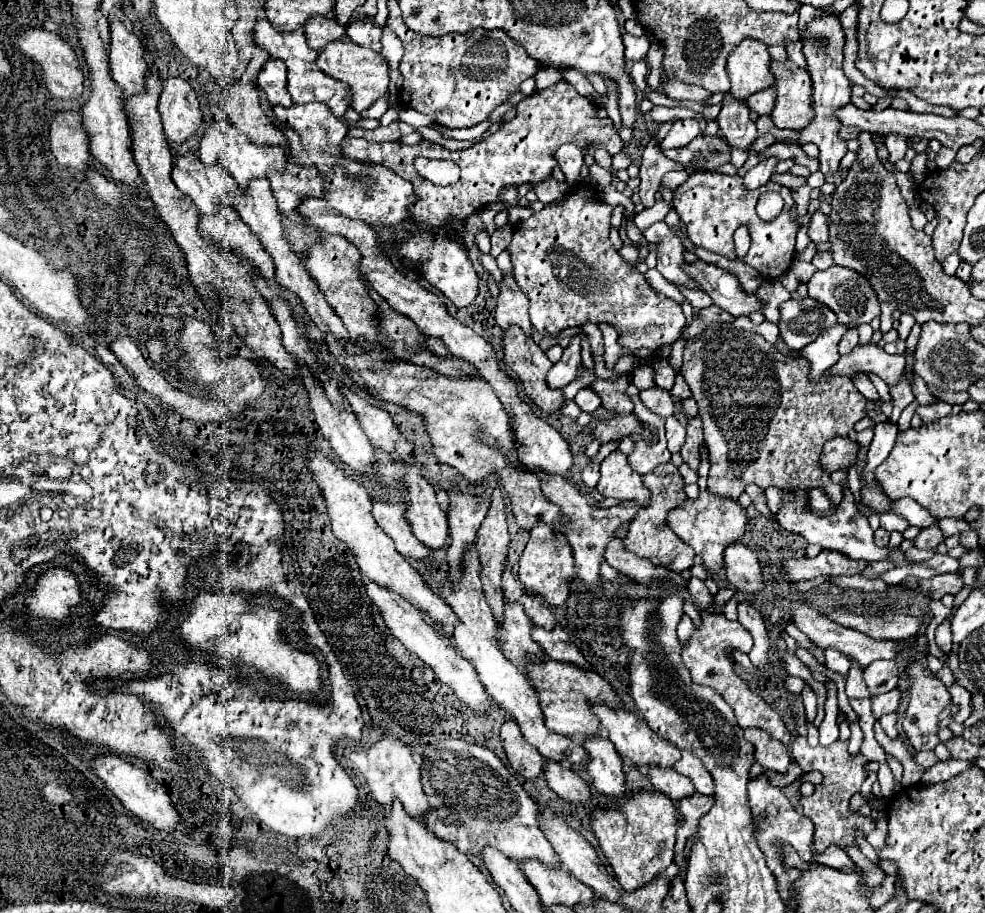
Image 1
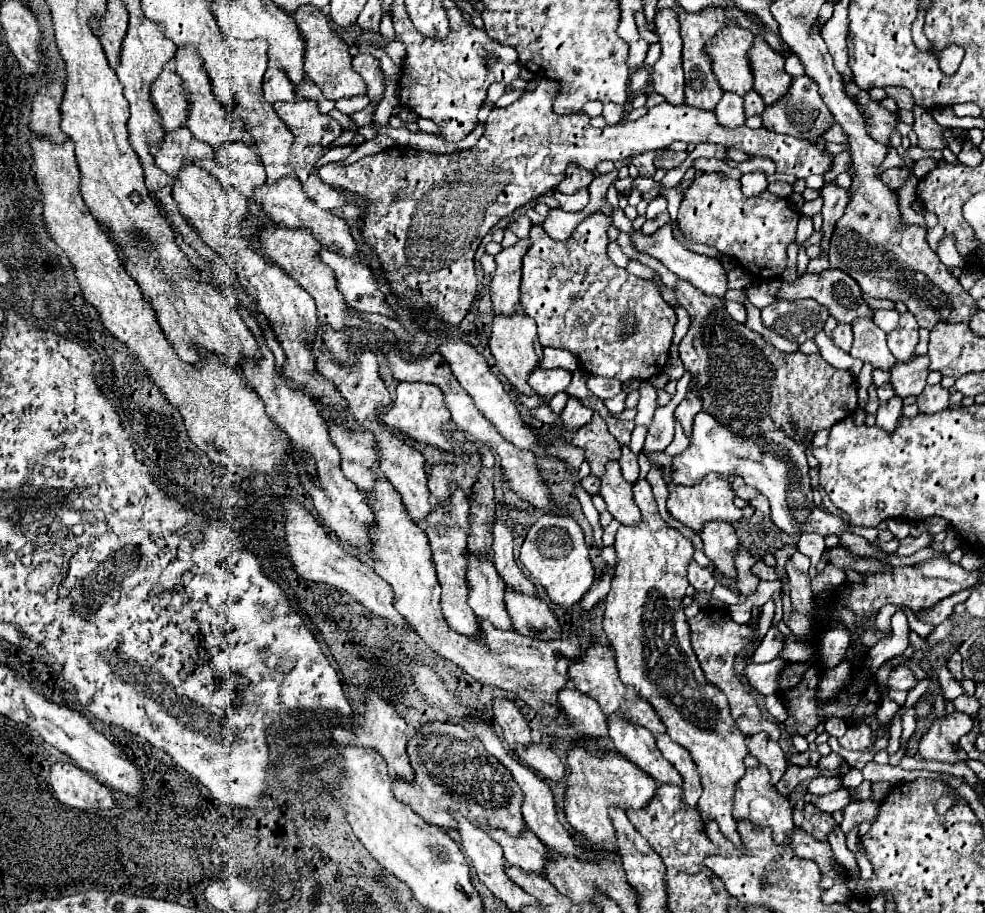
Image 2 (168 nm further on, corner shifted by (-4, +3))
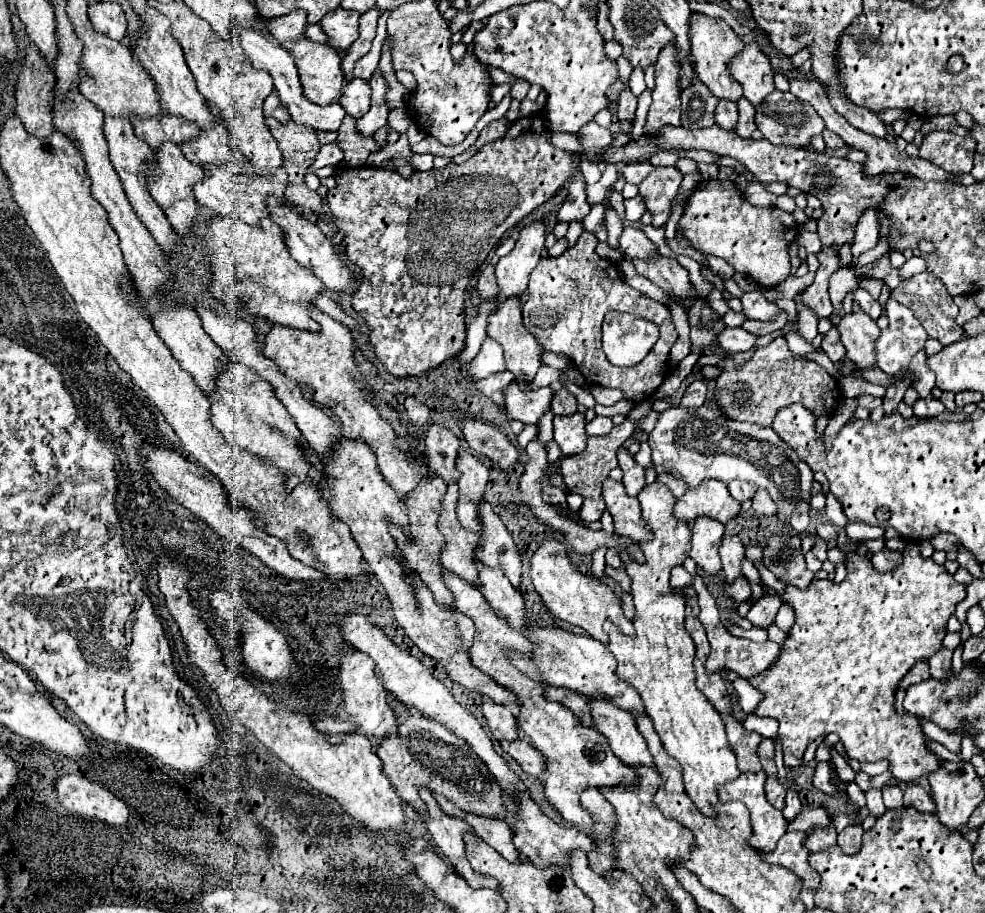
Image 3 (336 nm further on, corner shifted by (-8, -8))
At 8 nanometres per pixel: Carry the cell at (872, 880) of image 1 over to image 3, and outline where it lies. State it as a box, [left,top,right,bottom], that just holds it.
[805,825,837,852]

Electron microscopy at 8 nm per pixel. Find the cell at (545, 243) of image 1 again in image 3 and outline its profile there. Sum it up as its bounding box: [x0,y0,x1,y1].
[523,232,677,404]

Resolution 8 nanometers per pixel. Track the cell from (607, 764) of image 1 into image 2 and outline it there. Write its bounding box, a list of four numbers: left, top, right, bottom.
[557,687,607,739]

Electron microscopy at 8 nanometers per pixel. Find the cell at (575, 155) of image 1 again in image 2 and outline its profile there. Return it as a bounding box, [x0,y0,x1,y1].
[555,169,593,195]

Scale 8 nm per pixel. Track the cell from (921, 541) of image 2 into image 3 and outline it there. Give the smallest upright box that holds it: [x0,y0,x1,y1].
[871,548,901,572]

